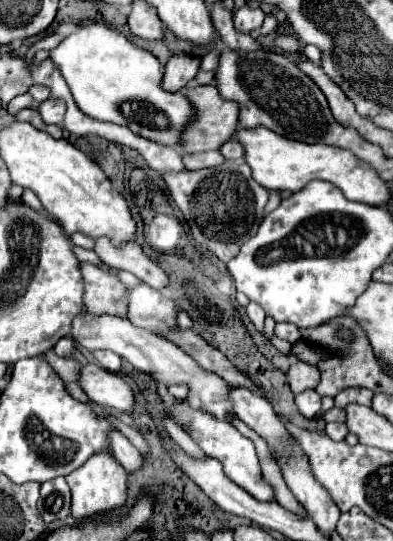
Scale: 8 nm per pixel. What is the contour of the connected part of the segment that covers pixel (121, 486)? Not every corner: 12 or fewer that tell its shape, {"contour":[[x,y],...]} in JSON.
{"contour":[[98,453],[66,477],[72,517],[120,509],[128,473]]}

